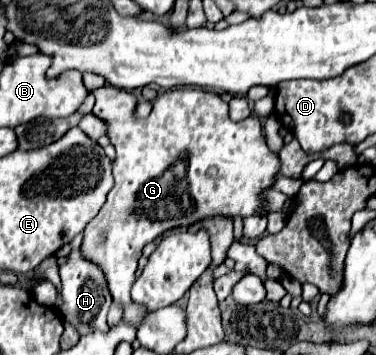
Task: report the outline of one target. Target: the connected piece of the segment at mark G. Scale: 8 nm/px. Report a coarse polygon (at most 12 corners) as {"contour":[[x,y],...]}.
{"contour":[[104,85],[114,187],[84,229],[124,321],[144,245],[208,217],[268,215],[280,159],[216,91],[146,119]]}

